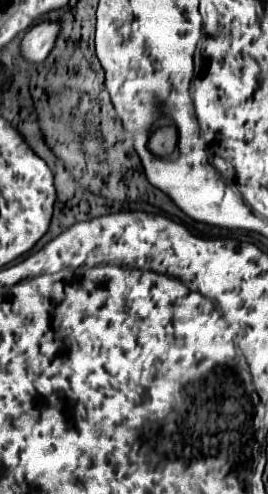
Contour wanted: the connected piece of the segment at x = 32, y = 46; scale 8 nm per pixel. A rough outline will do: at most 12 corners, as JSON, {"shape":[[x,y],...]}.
{"shape":[[41,21],[21,41],[23,57],[45,61],[55,47],[59,21]]}

